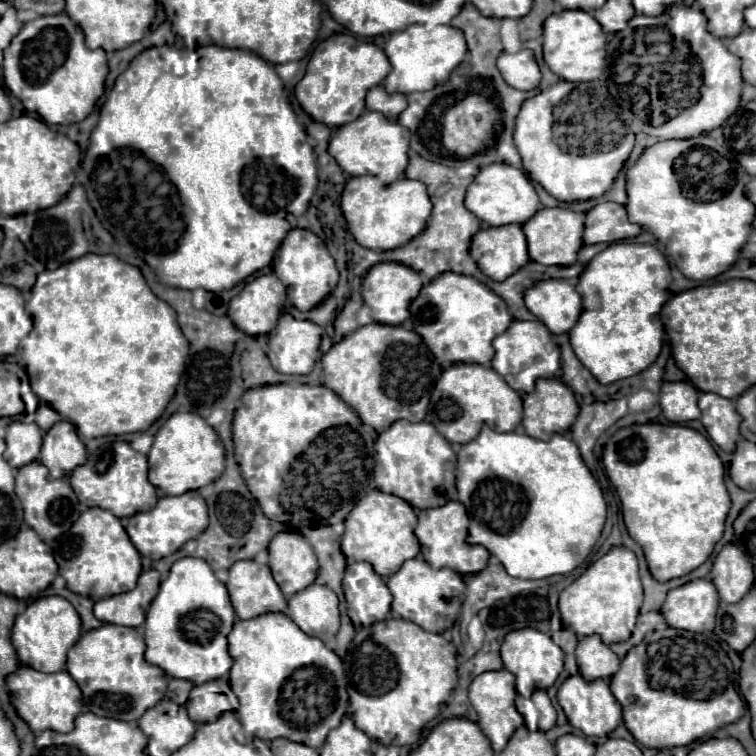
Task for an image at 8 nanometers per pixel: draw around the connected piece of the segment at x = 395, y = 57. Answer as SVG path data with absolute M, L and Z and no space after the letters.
M412 24L406 30L394 32L388 36L384 52L392 64L392 72L384 80L384 88L388 94L412 94L426 92L436 88L436 84L444 84L452 70L464 62L468 48L464 40L464 32L450 24Z

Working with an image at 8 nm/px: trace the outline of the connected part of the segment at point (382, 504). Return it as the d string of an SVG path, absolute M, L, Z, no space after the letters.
M370 490L348 514L346 532L342 536L342 552L348 562L368 562L376 574L390 576L398 572L406 560L420 554L420 542L416 540L414 528L416 514L408 502L380 490Z

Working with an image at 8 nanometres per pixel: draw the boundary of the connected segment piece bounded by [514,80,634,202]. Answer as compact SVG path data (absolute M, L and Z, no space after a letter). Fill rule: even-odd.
M558 82L540 94L528 98L522 104L522 110L516 118L514 128L514 142L522 156L524 168L528 170L530 178L536 180L548 194L558 198L560 202L578 202L578 200L590 200L600 198L604 192L608 192L622 170L624 162L628 160L632 146L634 146L634 134L628 132L624 140L612 150L612 152L598 152L596 156L576 156L576 154L564 154L552 140L552 108L560 104L564 96L572 92L572 82Z

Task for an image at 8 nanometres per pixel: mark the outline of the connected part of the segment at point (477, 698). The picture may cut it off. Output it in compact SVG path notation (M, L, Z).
M496 670L496 672L484 672L476 676L470 684L470 704L478 712L478 726L482 732L488 736L494 752L502 752L504 746L508 744L510 736L524 724L522 714L514 706L516 700L516 686L514 686L514 676L508 670Z

